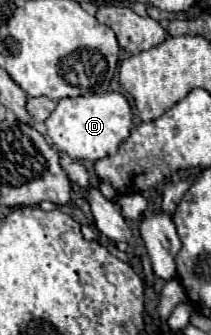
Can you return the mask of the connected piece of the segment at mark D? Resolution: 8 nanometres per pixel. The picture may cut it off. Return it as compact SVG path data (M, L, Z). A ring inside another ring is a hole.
M101 93L87 97L67 97L61 99L55 111L47 117L47 137L59 153L69 155L71 159L97 161L109 155L115 155L119 145L129 137L133 127L133 113L127 99L117 93Z

